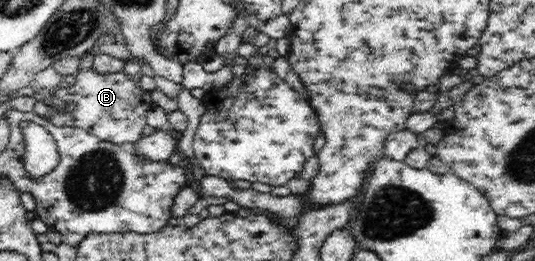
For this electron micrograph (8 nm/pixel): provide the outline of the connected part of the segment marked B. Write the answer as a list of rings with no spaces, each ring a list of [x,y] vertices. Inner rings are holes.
[[[93,68],[82,69],[77,72],[73,85],[63,85],[53,91],[53,96],[64,100],[67,104],[64,114],[51,113],[47,117],[56,127],[81,128],[100,140],[131,147],[143,137],[142,130],[147,124],[146,114],[157,108],[150,95],[146,96],[144,102],[142,94],[146,94],[144,88],[138,88],[132,77],[128,78],[122,71],[100,74]]]

